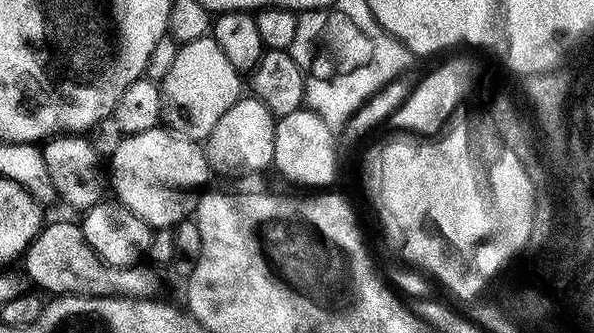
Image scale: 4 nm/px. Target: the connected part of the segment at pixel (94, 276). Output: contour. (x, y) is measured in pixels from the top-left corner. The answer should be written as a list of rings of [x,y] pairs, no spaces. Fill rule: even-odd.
[[[64,219],[61,223],[51,223],[49,222],[41,227],[38,237],[22,256],[23,274],[31,282],[33,279],[41,287],[41,289],[39,288],[41,292],[53,291],[51,294],[56,297],[62,295],[93,295],[99,299],[111,299],[113,297],[118,299],[155,299],[161,294],[160,275],[156,272],[159,270],[155,266],[115,267],[110,265],[106,261],[102,261],[102,257],[98,257],[98,253],[94,253],[94,249],[90,249],[90,245],[84,236],[83,226],[79,222],[71,223],[70,220]]]

